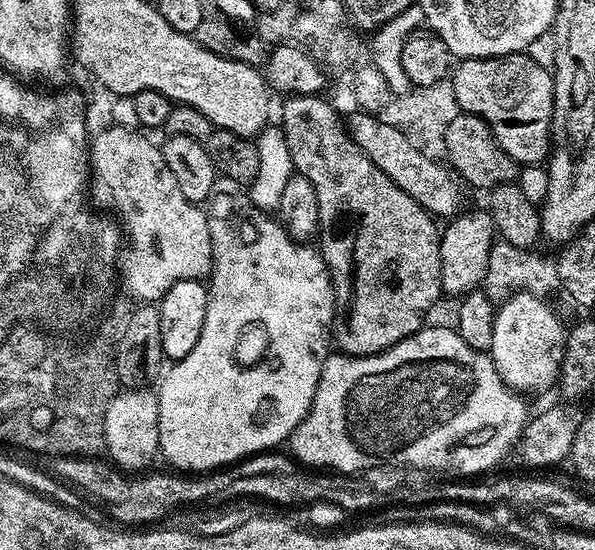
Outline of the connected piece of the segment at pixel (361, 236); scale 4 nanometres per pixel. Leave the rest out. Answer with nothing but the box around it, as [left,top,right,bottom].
[281,94,443,355]

